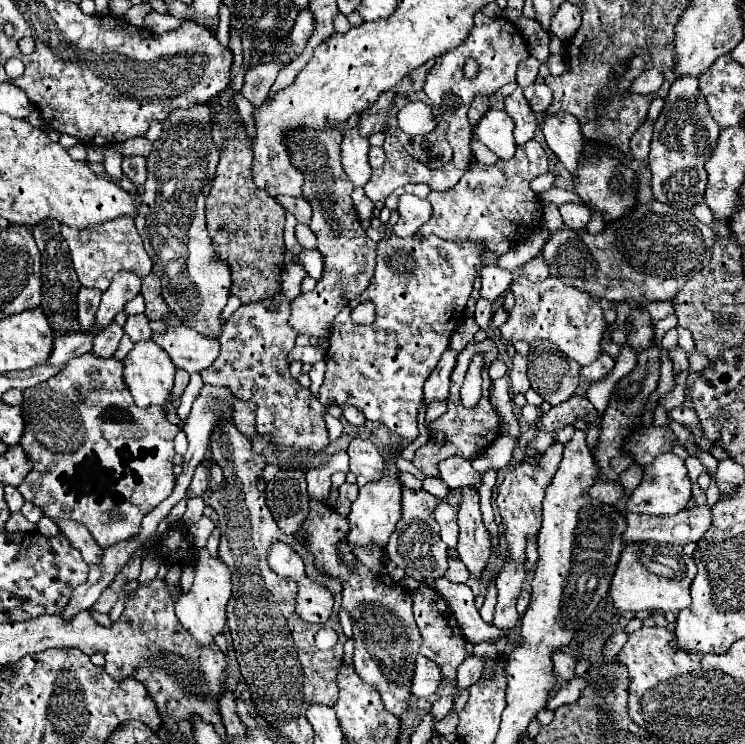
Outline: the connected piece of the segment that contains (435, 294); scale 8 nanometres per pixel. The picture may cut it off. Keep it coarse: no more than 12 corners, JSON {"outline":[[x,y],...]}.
{"outline":[[378,243],[372,325],[336,315],[318,393],[416,439],[480,243]]}

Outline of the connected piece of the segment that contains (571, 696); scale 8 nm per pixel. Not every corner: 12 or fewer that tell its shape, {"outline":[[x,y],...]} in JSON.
{"outline":[[584,677],[568,681],[554,697],[546,709],[554,711],[564,703],[576,701],[586,687]]}

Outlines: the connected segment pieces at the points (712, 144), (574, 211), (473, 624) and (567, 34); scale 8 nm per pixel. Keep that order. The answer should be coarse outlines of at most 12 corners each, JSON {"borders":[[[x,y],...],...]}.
{"borders":[[[696,77],[676,79],[654,125],[654,199],[692,209],[720,127]],[[578,203],[558,207],[564,225],[578,231],[590,221],[590,209]],[[436,581],[470,643],[508,639],[480,617],[468,585]],[[564,1],[550,31],[568,41],[580,27],[580,9]]]}

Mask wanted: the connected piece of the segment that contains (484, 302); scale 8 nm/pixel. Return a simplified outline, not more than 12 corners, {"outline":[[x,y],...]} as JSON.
{"outline":[[480,297],[476,303],[476,323],[484,331],[490,323],[492,303]]}

